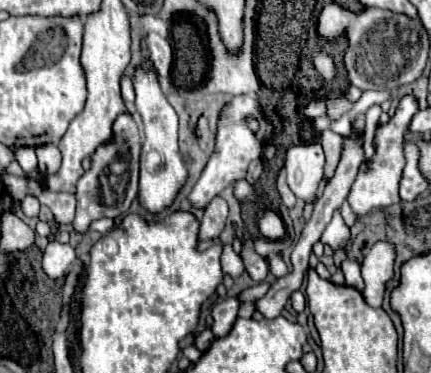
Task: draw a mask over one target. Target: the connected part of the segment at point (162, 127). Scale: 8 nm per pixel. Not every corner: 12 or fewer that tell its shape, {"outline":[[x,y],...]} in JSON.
{"outline":[[149,58],[135,66],[145,126],[139,200],[161,212],[185,184],[177,114]]}

